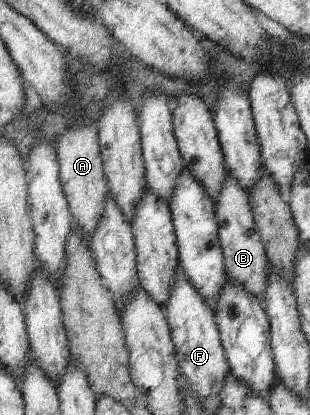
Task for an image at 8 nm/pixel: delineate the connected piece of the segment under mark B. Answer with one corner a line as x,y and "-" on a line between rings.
226,174
221,191
214,205
217,237
221,246
223,258
223,270
225,278
232,280
234,284
242,284
246,292
256,296
263,306
264,280
268,268
264,247
255,229
255,224
249,206
249,197
232,177

